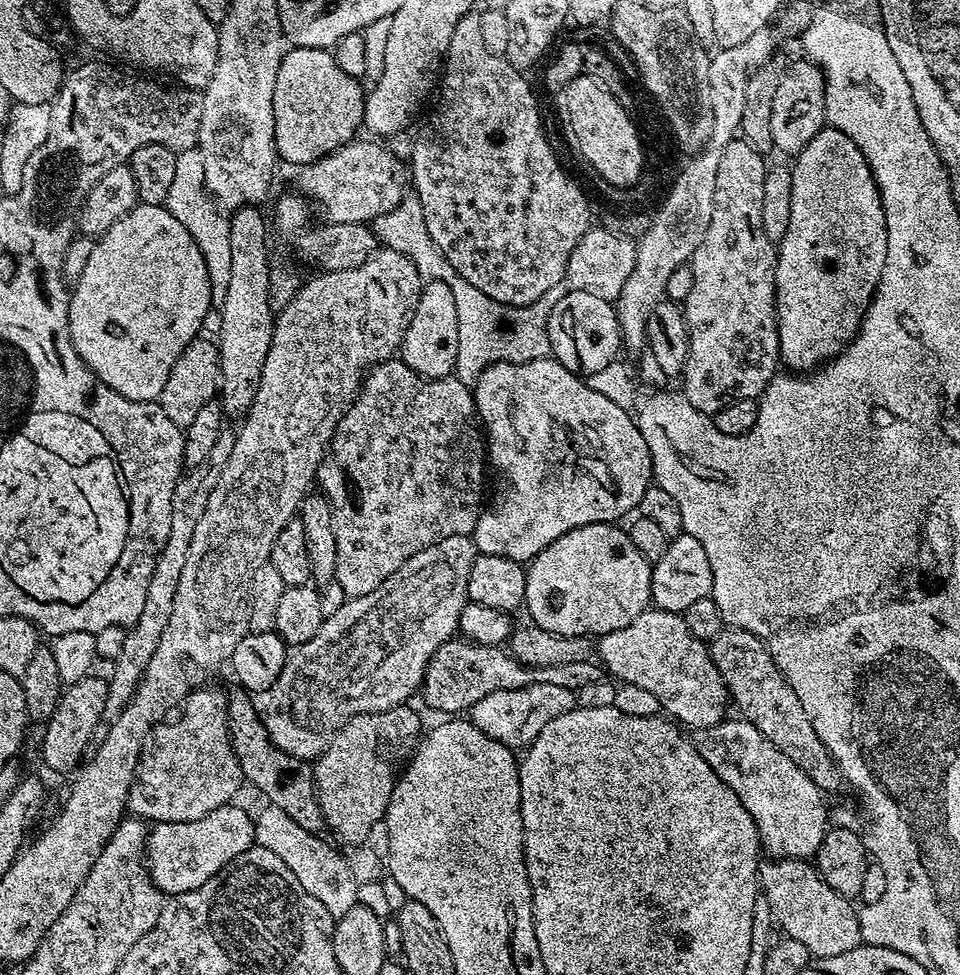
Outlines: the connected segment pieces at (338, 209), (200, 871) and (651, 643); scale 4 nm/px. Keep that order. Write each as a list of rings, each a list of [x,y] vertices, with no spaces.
[[[376,138],[360,139],[349,140],[297,171],[300,172],[296,176],[299,195],[313,205],[321,204],[323,219],[333,224],[368,224],[398,207],[410,188],[409,169],[391,147],[383,148]]]
[[[233,802],[210,810],[206,818],[194,818],[194,822],[170,822],[156,824],[153,832],[146,836],[146,863],[150,869],[153,884],[169,897],[194,890],[202,886],[218,870],[222,870],[238,854],[253,847],[256,826],[253,817],[248,817],[244,808]]]
[[[655,606],[645,608],[638,618],[634,618],[634,622],[630,622],[630,626],[622,626],[622,630],[599,637],[598,656],[601,656],[599,659],[603,667],[617,681],[651,690],[658,697],[661,709],[673,721],[681,722],[689,729],[699,730],[720,723],[726,716],[727,712],[724,711],[730,708],[728,687],[724,684],[722,674],[718,674],[718,666],[714,666],[709,645],[690,634],[690,626],[686,626],[681,613],[667,612]]]

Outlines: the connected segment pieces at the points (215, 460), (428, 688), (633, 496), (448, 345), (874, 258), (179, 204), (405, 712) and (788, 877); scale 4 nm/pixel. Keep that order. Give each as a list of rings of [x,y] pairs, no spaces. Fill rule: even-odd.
[[[220,431],[218,442],[214,442],[208,457],[197,468],[188,468],[174,486],[170,534],[162,546],[161,553],[158,554],[157,564],[147,587],[142,614],[138,614],[136,621],[125,631],[122,650],[114,657],[116,669],[113,670],[112,676],[107,677],[106,709],[109,713],[115,714],[128,705],[150,662],[151,655],[158,648],[158,642],[162,642],[162,630],[166,630],[166,622],[170,622],[170,613],[174,611],[174,594],[178,594],[178,578],[182,578],[182,569],[186,567],[186,554],[190,554],[190,538],[194,538],[198,518],[206,514],[206,502],[210,502],[210,494],[226,466],[226,458],[230,458],[230,450],[234,450],[236,432],[228,431]]]
[[[453,638],[438,646],[438,650],[434,650],[424,671],[422,697],[424,696],[425,702],[436,712],[464,714],[482,698],[486,698],[486,694],[494,694],[494,690],[518,690],[531,684],[545,684],[566,686],[566,690],[576,692],[589,682],[605,679],[605,676],[605,669],[592,660],[569,662],[563,666],[527,668],[525,664],[512,657],[511,651],[503,647],[486,646],[475,644],[472,640]]]
[[[554,358],[541,360],[522,361],[498,361],[485,369],[474,383],[474,395],[476,398],[476,411],[482,421],[483,431],[486,433],[486,456],[496,467],[498,475],[504,479],[504,485],[500,488],[500,500],[496,500],[492,505],[489,503],[483,509],[476,523],[476,528],[470,533],[472,541],[476,543],[477,553],[481,556],[501,556],[521,562],[530,562],[550,542],[562,538],[575,528],[581,528],[587,524],[611,524],[620,522],[627,512],[635,513],[642,502],[642,494],[646,494],[648,488],[653,487],[654,477],[652,475],[652,455],[648,449],[646,438],[642,438],[642,430],[636,425],[633,413],[615,402],[610,402],[603,394],[598,394],[587,385],[583,375],[570,371],[566,366],[562,366]]]
[[[431,280],[421,287],[418,306],[414,306],[410,326],[398,349],[399,359],[412,370],[440,380],[455,373],[458,358],[458,315],[454,296],[446,281]]]
[[[826,126],[819,135],[808,144],[808,147],[799,153],[797,164],[794,164],[796,177],[794,202],[792,203],[792,218],[788,232],[784,239],[779,241],[776,258],[776,319],[780,322],[780,358],[785,365],[789,364],[791,371],[796,374],[808,374],[821,367],[834,356],[839,356],[860,333],[860,325],[868,315],[868,308],[876,299],[876,290],[880,287],[884,270],[888,267],[888,214],[883,198],[880,196],[880,187],[876,184],[876,175],[869,164],[865,151],[847,136],[842,129],[835,126]]]
[[[199,147],[187,148],[185,152],[176,152],[176,165],[174,166],[174,183],[170,185],[170,194],[166,201],[166,207],[186,230],[198,242],[198,246],[207,249],[205,251],[206,270],[210,274],[210,294],[213,305],[220,305],[226,302],[226,286],[230,283],[230,226],[229,217],[218,207],[204,181],[202,170],[202,154]],[[224,215],[224,216],[223,216]]]
[[[399,704],[396,708],[381,712],[358,714],[342,725],[338,734],[334,734],[328,749],[314,761],[316,794],[330,832],[348,844],[363,845],[374,822],[385,819],[398,773],[411,760],[412,753],[416,751],[421,739],[420,716],[408,704]]]
[[[768,858],[760,865],[760,882],[762,896],[768,899],[768,908],[776,919],[776,924],[781,928],[783,935],[794,942],[802,942],[806,946],[809,957],[834,958],[838,954],[846,954],[850,950],[859,948],[860,939],[860,913],[857,905],[849,897],[838,894],[821,878],[820,873],[808,860],[782,860]]]

